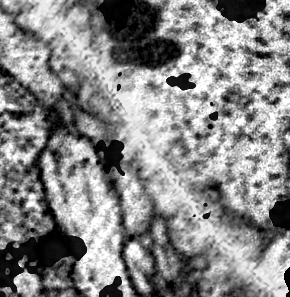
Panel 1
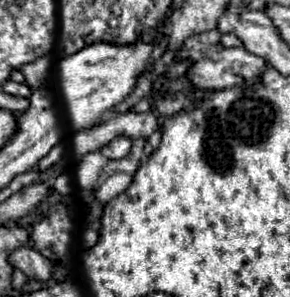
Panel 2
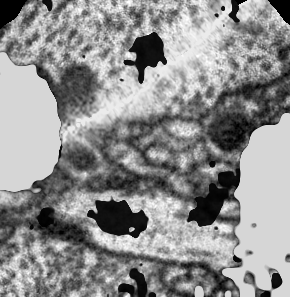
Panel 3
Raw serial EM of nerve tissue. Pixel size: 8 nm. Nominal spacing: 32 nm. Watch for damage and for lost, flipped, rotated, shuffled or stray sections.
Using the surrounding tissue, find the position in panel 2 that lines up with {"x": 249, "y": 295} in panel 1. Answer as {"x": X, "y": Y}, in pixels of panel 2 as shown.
{"x": 53, "y": 267}

